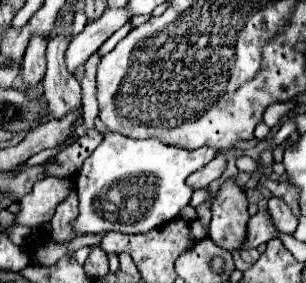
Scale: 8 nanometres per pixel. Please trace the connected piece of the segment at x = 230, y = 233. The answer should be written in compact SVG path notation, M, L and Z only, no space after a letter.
M234 178L222 182L220 190L212 198L212 222L210 222L210 238L226 248L238 250L246 236L248 222L248 200L244 190L236 184Z

